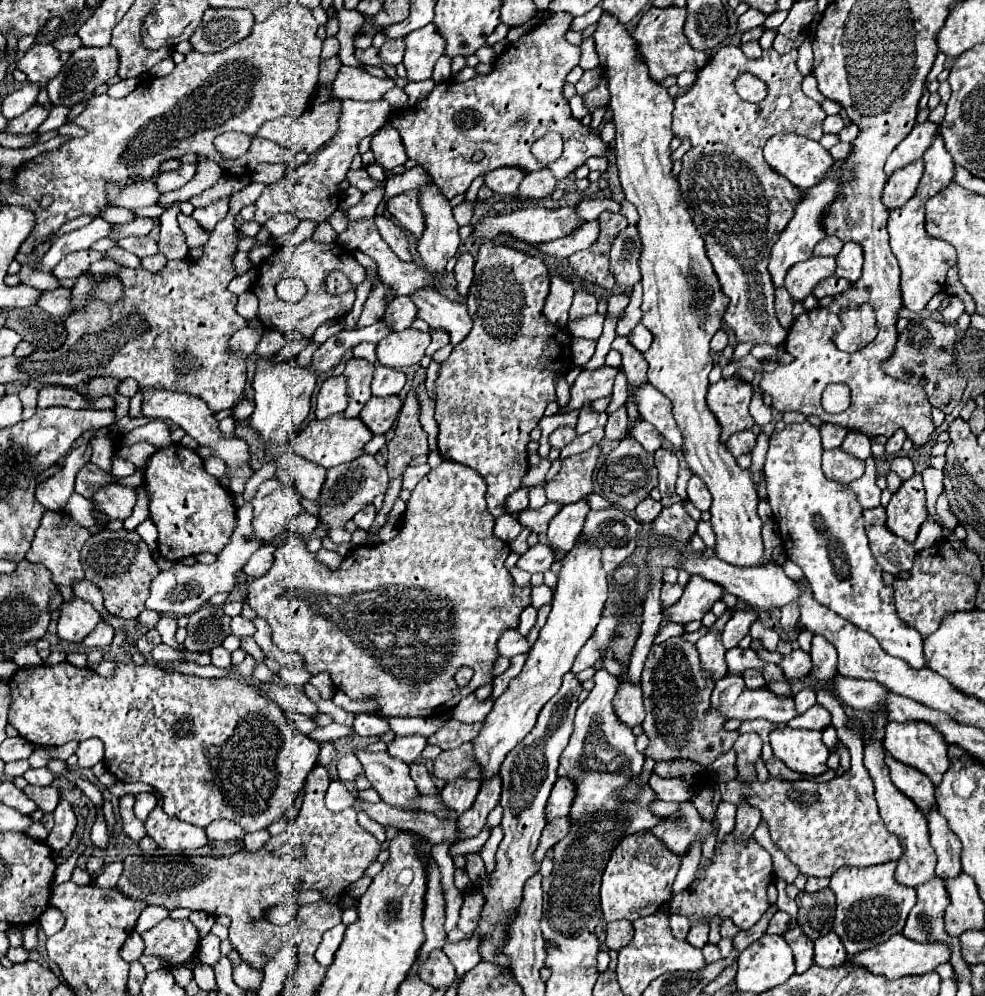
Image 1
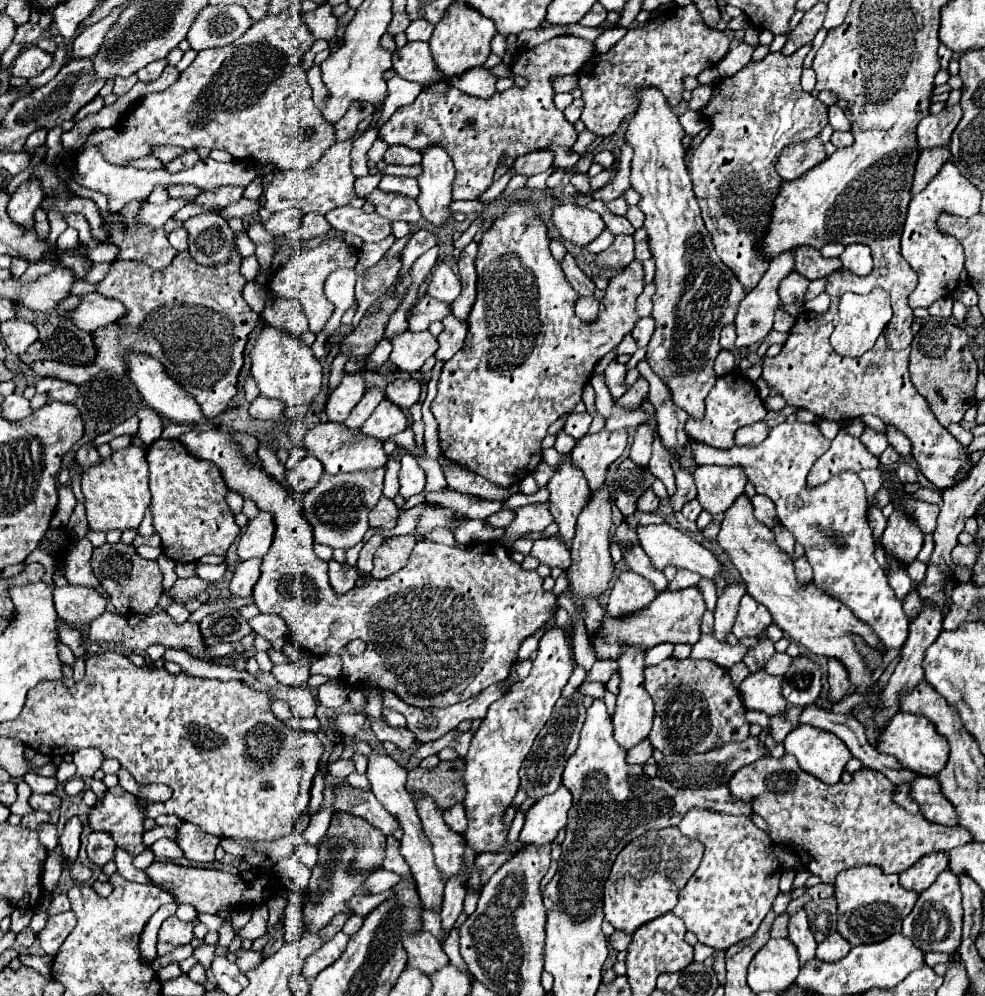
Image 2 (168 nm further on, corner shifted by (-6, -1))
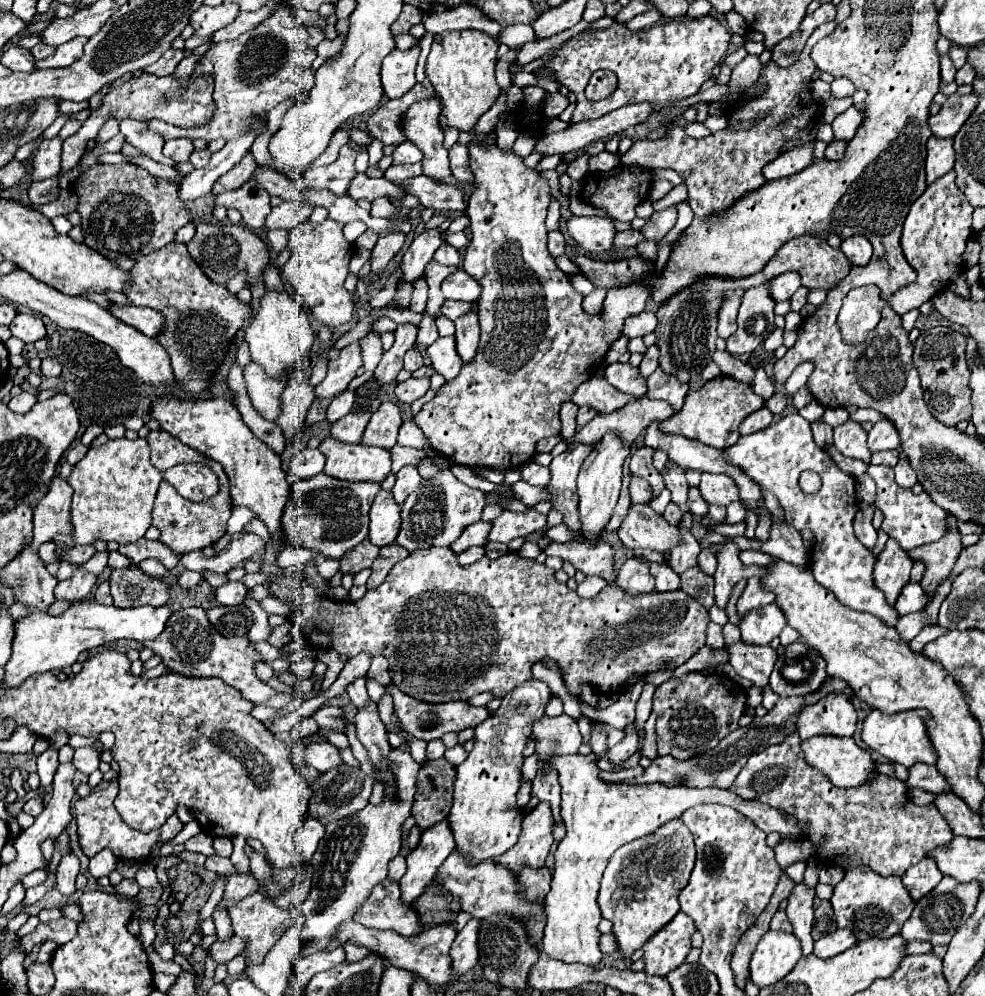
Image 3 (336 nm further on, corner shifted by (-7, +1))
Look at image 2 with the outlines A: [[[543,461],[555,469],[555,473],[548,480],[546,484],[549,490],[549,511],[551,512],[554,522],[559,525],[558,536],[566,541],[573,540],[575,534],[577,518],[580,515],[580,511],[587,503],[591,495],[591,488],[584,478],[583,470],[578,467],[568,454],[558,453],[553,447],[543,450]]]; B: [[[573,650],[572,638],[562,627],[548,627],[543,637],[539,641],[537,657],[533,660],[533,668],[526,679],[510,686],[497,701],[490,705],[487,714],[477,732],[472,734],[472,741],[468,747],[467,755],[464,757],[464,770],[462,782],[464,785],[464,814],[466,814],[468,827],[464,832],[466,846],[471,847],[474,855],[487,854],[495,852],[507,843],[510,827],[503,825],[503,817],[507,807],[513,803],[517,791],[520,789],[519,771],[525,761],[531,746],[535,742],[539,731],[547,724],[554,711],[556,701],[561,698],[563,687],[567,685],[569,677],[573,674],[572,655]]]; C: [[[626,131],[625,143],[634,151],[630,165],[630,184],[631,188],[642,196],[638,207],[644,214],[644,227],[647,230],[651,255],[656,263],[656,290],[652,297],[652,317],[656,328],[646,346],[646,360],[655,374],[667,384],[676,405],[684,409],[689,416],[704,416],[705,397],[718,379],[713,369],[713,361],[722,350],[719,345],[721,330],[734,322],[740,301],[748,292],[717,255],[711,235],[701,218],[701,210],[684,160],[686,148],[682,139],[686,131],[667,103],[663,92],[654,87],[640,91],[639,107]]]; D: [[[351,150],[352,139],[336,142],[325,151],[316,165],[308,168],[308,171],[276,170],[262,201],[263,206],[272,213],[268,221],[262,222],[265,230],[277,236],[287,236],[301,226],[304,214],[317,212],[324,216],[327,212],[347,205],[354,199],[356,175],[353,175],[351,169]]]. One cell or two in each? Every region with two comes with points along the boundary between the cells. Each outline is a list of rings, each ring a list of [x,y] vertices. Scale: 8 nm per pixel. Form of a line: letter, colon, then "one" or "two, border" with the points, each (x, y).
A: one
B: one
C: one
D: two, border (272, 213), (295, 207), (303, 214)

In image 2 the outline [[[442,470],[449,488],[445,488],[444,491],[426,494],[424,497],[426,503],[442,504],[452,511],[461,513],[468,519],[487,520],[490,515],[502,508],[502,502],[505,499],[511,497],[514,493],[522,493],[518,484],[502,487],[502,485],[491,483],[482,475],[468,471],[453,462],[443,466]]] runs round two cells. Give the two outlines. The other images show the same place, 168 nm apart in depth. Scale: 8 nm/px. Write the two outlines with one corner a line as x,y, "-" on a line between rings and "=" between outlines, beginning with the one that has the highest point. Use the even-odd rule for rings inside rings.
453,462
443,466
442,470
448,487
459,493
499,502
503,502
514,493
522,493
518,484
502,487
502,485
491,483
482,475
468,471
=
454,489
431,492
425,495
426,503
442,504
452,511
459,512
468,519
487,520
490,515
502,508
502,502
487,501
471,495
459,493

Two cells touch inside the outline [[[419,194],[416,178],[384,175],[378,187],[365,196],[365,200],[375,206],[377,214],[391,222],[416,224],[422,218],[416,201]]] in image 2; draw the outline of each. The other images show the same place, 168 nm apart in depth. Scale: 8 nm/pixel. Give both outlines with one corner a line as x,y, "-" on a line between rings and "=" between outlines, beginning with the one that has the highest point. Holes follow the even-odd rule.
384,175
379,182
379,189
386,192
393,192
417,199
420,194
418,181
413,177
397,177
=
379,186
365,196
365,200
375,206
377,214
391,222
406,221
408,224
416,224
422,218
415,199
393,192
382,191

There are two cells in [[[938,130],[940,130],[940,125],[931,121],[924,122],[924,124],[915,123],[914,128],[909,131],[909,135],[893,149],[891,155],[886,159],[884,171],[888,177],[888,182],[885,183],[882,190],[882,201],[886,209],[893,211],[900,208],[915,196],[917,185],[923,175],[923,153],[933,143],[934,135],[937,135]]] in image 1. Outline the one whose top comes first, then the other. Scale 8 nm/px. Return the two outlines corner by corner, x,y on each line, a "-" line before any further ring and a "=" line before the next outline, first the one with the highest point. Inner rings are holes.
931,121
924,124
915,123
909,135
893,149
886,159
885,175
891,177
898,169
922,159
923,153
933,143
934,135
937,135
938,130
940,130
940,125
=
923,159
908,164
904,168
898,169
882,190
882,201
886,209
890,211
900,208
909,202
916,194
916,188
923,175

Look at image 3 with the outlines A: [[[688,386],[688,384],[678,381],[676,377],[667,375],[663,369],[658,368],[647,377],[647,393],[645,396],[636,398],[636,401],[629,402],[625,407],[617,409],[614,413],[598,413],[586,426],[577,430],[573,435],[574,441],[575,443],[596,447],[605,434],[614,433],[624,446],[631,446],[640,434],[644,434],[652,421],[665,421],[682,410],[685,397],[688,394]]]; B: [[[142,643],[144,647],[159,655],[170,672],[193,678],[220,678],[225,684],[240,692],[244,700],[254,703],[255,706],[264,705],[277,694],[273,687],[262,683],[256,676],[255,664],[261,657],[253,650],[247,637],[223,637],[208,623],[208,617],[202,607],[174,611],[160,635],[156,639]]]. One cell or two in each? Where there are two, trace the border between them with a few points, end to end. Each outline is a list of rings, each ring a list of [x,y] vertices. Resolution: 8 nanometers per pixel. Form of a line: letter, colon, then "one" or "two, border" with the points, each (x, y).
A: two, border (645, 396), (665, 400), (675, 412)
B: one

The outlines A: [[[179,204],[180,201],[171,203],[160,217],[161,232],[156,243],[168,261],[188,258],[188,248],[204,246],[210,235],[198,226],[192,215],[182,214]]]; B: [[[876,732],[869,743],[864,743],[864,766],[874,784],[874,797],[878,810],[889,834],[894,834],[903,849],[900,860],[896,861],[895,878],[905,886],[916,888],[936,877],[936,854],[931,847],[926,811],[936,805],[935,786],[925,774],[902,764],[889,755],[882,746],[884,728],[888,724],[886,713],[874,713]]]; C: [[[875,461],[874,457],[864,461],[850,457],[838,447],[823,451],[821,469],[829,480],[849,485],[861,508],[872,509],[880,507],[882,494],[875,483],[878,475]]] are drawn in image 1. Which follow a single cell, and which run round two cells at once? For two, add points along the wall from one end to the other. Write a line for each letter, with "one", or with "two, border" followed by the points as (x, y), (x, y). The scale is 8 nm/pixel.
A: two, border (180, 212), (176, 216), (176, 222), (188, 247)
B: two, border (884, 751), (883, 761), (888, 770), (890, 781), (924, 813)
C: two, border (864, 460), (865, 469), (862, 476), (849, 485)

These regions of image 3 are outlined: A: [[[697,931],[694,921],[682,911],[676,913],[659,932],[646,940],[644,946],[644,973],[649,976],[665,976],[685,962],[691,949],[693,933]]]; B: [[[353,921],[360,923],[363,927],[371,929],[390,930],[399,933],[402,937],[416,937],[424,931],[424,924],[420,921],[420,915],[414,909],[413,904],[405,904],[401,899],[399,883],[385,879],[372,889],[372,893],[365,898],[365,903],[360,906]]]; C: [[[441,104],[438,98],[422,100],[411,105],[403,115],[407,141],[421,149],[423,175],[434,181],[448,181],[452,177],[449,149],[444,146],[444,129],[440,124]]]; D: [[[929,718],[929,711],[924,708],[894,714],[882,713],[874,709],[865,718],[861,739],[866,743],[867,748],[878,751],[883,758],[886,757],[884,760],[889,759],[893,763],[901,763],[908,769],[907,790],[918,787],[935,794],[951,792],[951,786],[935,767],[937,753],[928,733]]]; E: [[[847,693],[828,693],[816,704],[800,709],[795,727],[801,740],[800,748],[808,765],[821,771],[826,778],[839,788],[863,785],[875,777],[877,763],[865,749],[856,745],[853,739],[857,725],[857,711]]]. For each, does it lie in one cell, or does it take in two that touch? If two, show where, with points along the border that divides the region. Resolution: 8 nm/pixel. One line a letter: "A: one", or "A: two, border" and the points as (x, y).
A: one
B: one
C: one
D: two, border (934, 766), (924, 762), (915, 762), (906, 767)
E: two, border (851, 737), (812, 735), (801, 740)

